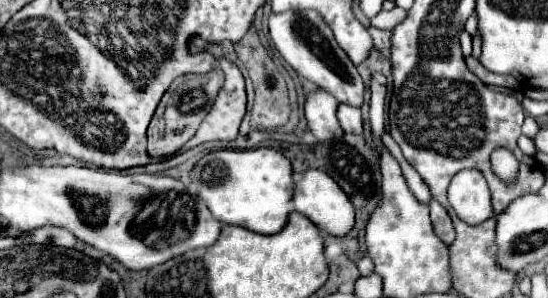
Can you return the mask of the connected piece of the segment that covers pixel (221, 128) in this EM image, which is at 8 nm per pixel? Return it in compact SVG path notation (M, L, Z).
M225 61L221 67L227 73L227 81L217 95L217 103L211 107L197 133L185 143L185 147L181 147L179 153L185 153L207 141L233 141L239 135L239 125L243 119L237 117L245 117L247 111L245 81L243 75L237 73L235 63Z

